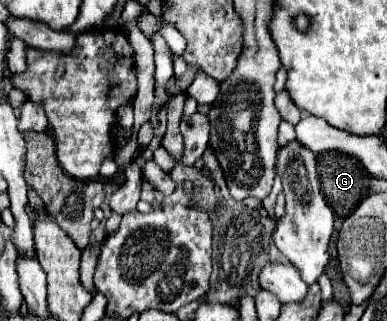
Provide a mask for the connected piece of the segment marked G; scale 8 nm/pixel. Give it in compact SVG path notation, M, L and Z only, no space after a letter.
M325 151L317 155L317 169L329 207L335 213L351 213L369 187L369 173L361 161L339 151Z

